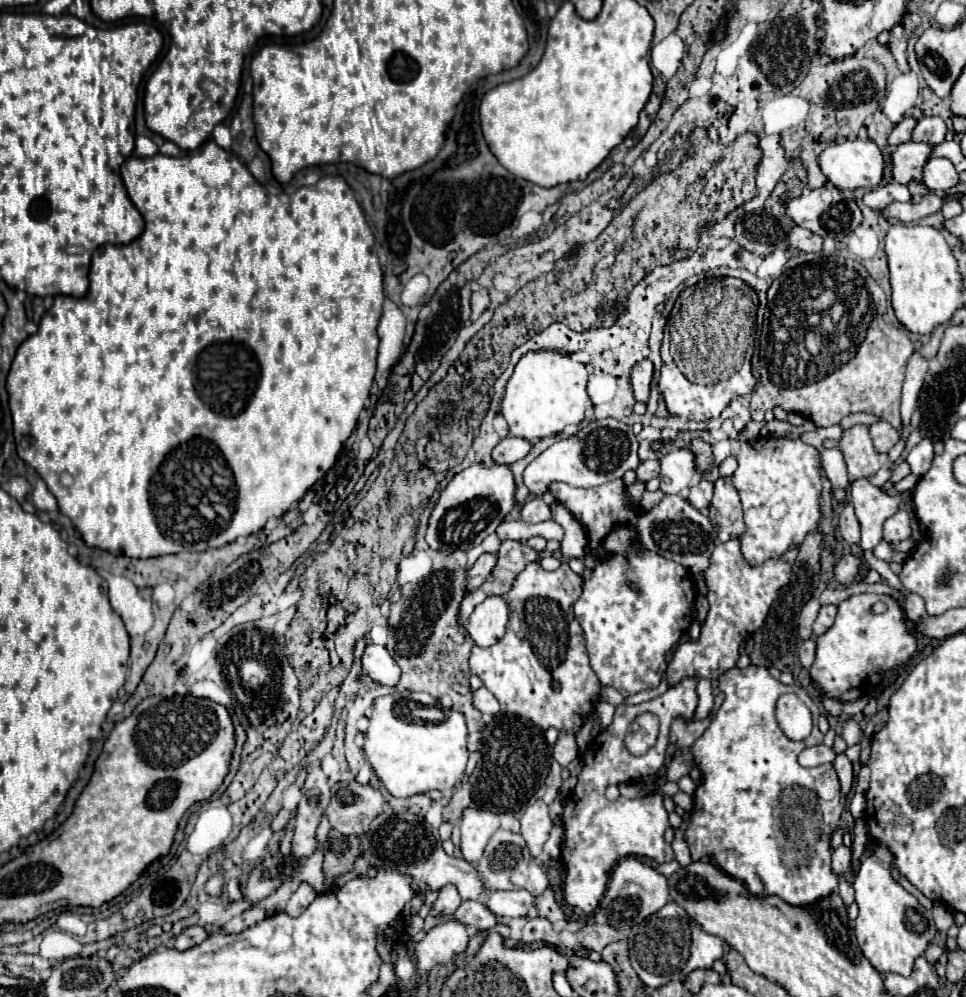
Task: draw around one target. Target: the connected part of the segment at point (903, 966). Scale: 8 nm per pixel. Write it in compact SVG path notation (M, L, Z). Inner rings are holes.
M873 856L861 862L853 888L855 888L855 902L859 906L859 916L855 920L855 934L865 958L881 974L895 972L901 976L909 976L915 960L925 954L927 946L933 942L937 934L931 912L925 910L915 896L905 892L891 876L889 868L881 866Z

